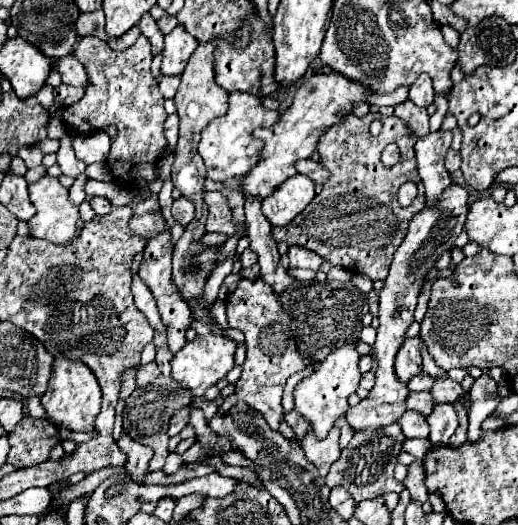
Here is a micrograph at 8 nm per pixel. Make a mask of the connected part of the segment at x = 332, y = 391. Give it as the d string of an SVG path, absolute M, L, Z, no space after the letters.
M344 344L336 350L332 350L324 362L320 362L314 372L306 378L302 378L294 390L294 400L296 400L296 410L310 422L318 438L326 438L334 422L346 414L348 410L348 396L356 392L358 382L362 378L358 370L360 354L356 350L356 344Z

